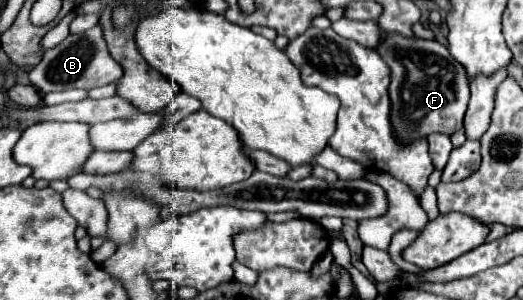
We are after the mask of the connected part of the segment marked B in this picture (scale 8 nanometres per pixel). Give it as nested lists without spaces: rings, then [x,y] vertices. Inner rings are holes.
[[[90,28],[90,32],[68,36],[64,42],[60,42],[56,48],[44,52],[42,60],[28,72],[28,78],[32,86],[36,86],[40,92],[54,92],[54,90],[70,90],[70,88],[98,88],[116,82],[122,76],[122,68],[118,62],[110,56],[102,28]]]

